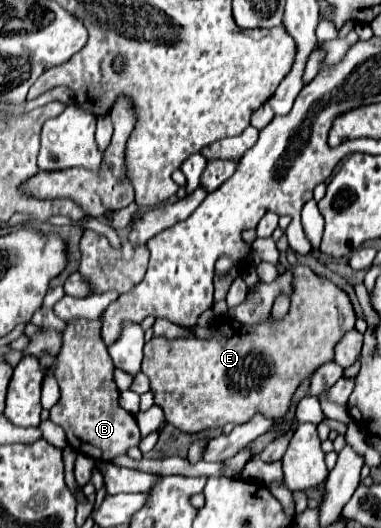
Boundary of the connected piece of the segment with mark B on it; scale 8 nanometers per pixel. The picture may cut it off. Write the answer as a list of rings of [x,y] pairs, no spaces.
[[[100,319],[68,321],[62,333],[62,349],[54,377],[60,385],[60,399],[50,409],[50,419],[66,431],[68,443],[88,457],[112,461],[126,455],[130,447],[138,447],[142,437],[136,417],[118,405],[120,391],[114,383],[114,365],[100,337]]]

